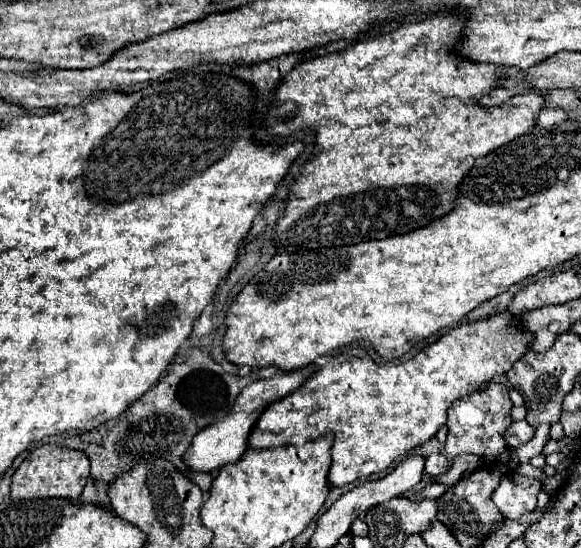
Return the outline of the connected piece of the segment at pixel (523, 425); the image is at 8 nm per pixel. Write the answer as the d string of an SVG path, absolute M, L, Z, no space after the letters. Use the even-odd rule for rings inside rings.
M519 420L519 422L513 422L509 426L509 430L505 430L505 442L507 442L507 446L517 448L519 444L529 442L533 438L533 434L535 434L535 430L525 420Z

